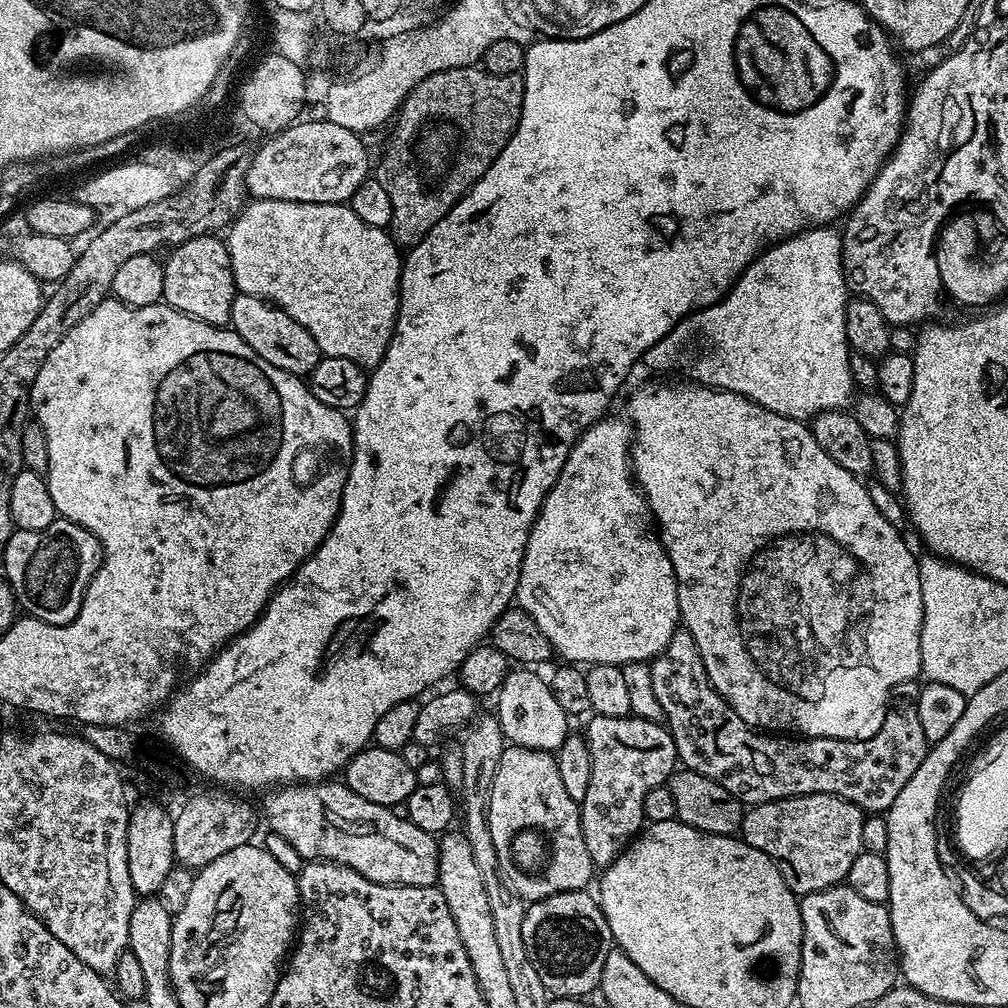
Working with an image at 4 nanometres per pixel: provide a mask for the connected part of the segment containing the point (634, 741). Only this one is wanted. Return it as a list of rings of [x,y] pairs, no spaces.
[[[593,715],[582,729],[584,745],[590,754],[590,787],[586,798],[579,801],[582,837],[585,838],[587,853],[597,869],[603,870],[613,864],[632,843],[634,837],[645,827],[644,803],[650,790],[665,787],[669,776],[678,768],[678,757],[674,738],[663,723],[627,716]]]

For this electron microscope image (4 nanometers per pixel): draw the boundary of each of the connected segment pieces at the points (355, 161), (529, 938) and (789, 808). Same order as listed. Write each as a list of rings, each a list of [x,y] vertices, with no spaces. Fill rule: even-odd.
[[[326,118],[320,120],[300,120],[278,133],[273,133],[251,157],[251,164],[247,170],[247,182],[245,191],[253,198],[258,200],[274,200],[274,201],[294,201],[294,202],[326,202],[327,204],[347,203],[353,196],[354,190],[366,180],[370,174],[370,164],[368,168],[368,152],[361,140],[361,135],[354,131],[343,129],[342,126],[331,123]]]
[[[584,890],[555,893],[544,900],[531,901],[524,910],[522,942],[526,942],[526,954],[530,954],[530,962],[534,970],[538,970],[538,978],[542,978],[542,986],[546,986],[553,997],[584,998],[587,992],[595,993],[600,983],[602,966],[606,966],[606,954],[614,951],[610,926],[602,914],[597,897],[587,894]]]
[[[834,794],[791,796],[789,800],[771,800],[765,804],[751,805],[745,811],[739,835],[747,844],[754,846],[754,850],[762,850],[762,854],[779,862],[786,886],[790,886],[797,897],[802,897],[818,890],[835,888],[847,877],[854,858],[858,858],[862,850],[862,822],[865,815],[863,808]]]

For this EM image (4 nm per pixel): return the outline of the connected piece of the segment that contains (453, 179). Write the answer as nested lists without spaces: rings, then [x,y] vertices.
[[[480,66],[442,70],[438,74],[430,74],[425,80],[418,82],[418,86],[414,86],[414,90],[410,90],[410,94],[404,99],[403,104],[397,108],[395,117],[387,129],[387,132],[389,131],[388,141],[384,144],[384,153],[380,156],[380,165],[377,168],[375,165],[374,168],[374,178],[378,182],[382,182],[386,186],[386,194],[390,194],[390,210],[392,211],[390,235],[401,249],[407,250],[413,244],[422,242],[422,238],[426,238],[428,231],[468,193],[468,189],[472,188],[484,177],[486,170],[490,170],[494,158],[498,158],[498,154],[504,149],[506,142],[511,138],[518,126],[523,101],[524,78],[520,72],[506,74],[505,76],[495,76],[489,72],[485,72],[483,67]]]

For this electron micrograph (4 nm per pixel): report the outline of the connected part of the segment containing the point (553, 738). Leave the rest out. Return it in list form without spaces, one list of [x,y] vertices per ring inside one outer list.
[[[514,668],[508,672],[494,696],[494,715],[500,721],[504,739],[509,745],[555,753],[570,734],[570,717],[562,710],[562,706],[558,706],[551,683],[536,672],[539,671],[532,668]]]

